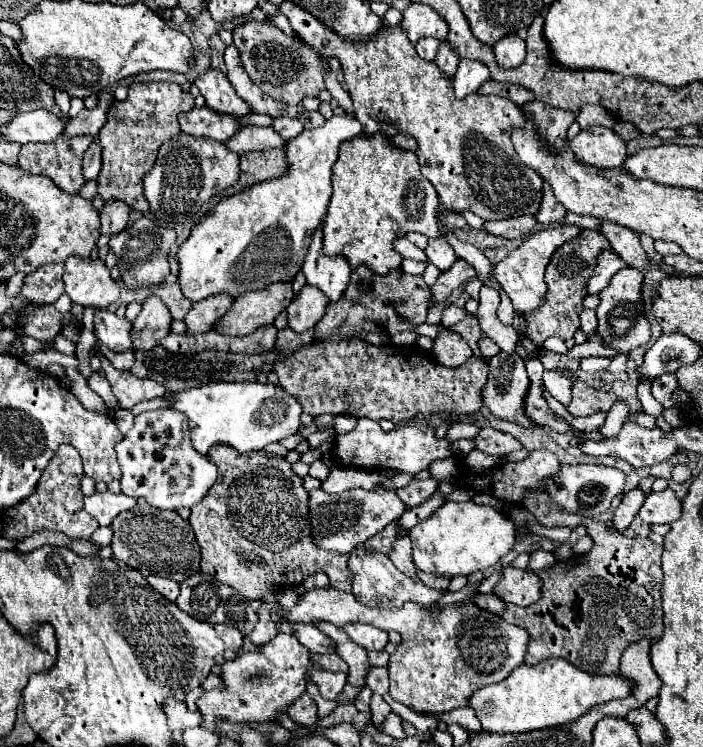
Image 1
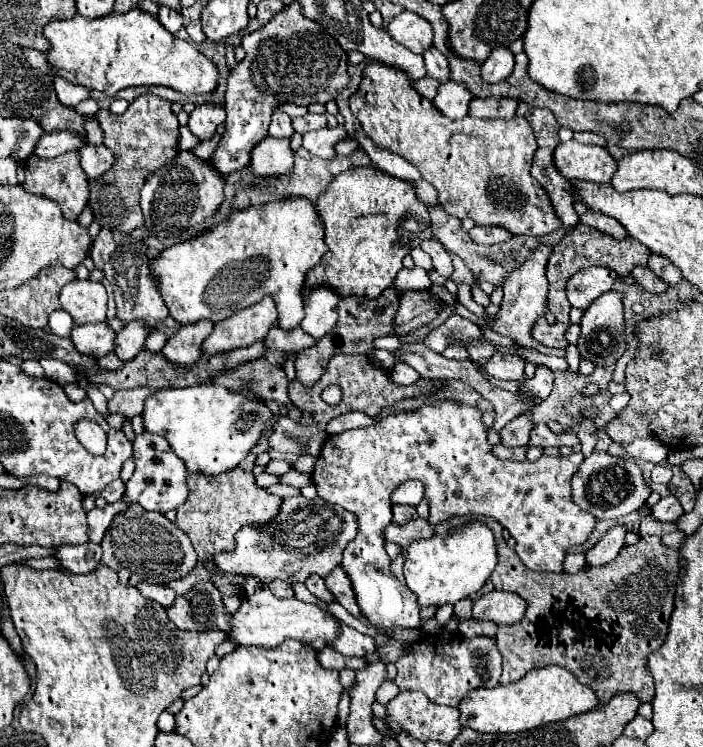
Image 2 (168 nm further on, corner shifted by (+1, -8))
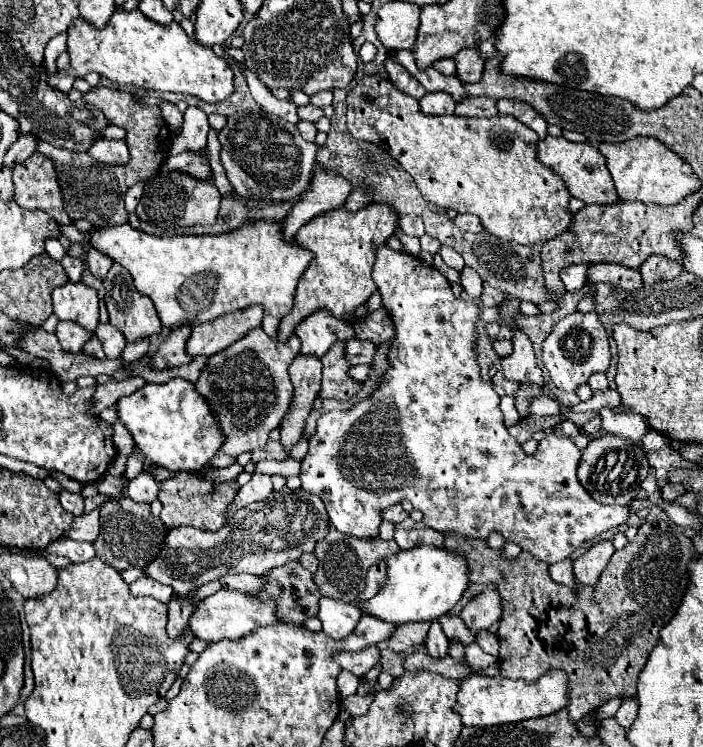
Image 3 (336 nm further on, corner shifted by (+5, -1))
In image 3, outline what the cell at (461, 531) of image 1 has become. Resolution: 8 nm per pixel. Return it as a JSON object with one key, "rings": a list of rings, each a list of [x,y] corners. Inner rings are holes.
{"rings":[[[419,545],[419,549],[397,551],[385,559],[387,577],[385,585],[369,601],[359,603],[361,613],[383,619],[393,625],[405,625],[413,621],[433,621],[445,615],[463,595],[469,585],[465,577],[465,559],[447,549],[437,549],[429,545]]]}

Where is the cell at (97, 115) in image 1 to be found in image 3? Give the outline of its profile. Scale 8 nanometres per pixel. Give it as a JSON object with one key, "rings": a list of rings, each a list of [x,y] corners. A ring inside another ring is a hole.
{"rings":[[[21,135],[7,151],[7,155],[3,157],[3,167],[13,169],[17,163],[25,161],[27,157],[31,157],[37,149],[37,139],[33,135]]]}

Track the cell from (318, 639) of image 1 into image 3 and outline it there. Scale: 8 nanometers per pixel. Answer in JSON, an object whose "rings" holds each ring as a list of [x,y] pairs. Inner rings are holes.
{"rings":[[[371,645],[367,649],[355,651],[355,653],[339,653],[335,661],[345,669],[351,671],[357,677],[363,677],[369,669],[373,669],[379,663],[379,649],[377,645]]]}

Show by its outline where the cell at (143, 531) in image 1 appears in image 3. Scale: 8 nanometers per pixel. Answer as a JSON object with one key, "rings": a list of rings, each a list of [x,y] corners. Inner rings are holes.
{"rings":[[[131,497],[109,499],[101,505],[101,533],[93,543],[97,557],[113,569],[129,569],[147,565],[159,551],[165,539],[165,523],[155,517],[147,503],[135,503]]]}

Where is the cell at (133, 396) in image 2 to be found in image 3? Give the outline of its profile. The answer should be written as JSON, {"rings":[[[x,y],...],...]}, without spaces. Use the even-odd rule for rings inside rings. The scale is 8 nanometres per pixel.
{"rings":[[[129,377],[129,379],[123,379],[123,381],[109,381],[105,385],[97,385],[95,393],[91,397],[89,413],[91,415],[99,415],[103,409],[115,407],[115,403],[117,403],[119,397],[131,395],[133,391],[141,389],[145,383],[147,381],[143,377]]]}

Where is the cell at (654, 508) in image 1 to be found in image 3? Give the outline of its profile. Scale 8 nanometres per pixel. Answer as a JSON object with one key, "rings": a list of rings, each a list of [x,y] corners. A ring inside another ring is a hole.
{"rings":[[[667,483],[663,489],[661,489],[661,495],[665,501],[675,501],[679,495],[685,493],[685,487],[679,485],[679,483]]]}

